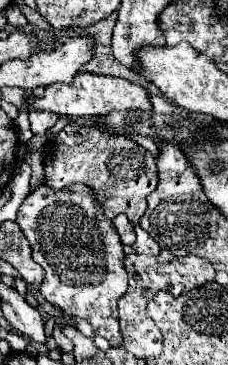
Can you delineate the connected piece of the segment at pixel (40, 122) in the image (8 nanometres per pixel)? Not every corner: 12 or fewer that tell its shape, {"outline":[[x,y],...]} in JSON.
{"outline":[[47,111],[29,113],[31,131],[45,135],[57,115]]}

